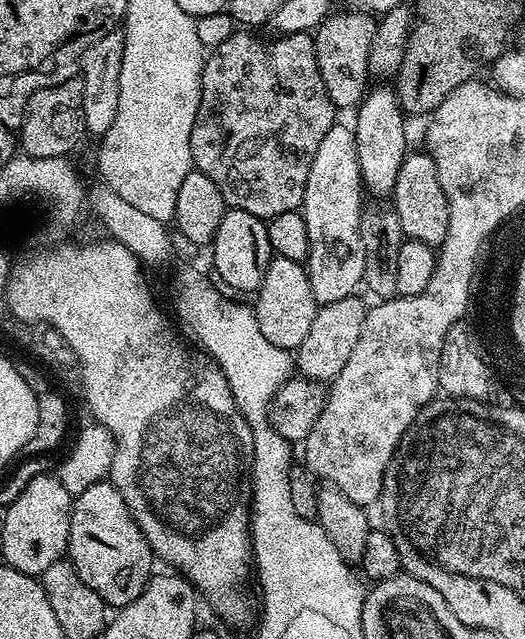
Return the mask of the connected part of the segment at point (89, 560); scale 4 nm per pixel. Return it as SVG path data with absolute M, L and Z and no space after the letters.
M107 479L93 483L93 487L85 487L85 491L72 500L67 553L77 575L101 595L103 604L108 607L133 603L153 575L149 543L145 535L141 535L141 527L137 527L133 515L129 515L121 491Z

